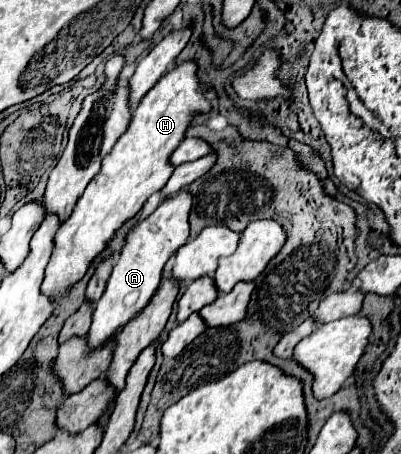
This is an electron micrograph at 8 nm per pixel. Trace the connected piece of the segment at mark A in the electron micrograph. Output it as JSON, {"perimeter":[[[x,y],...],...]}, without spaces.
{"perimeter":[[[182,189],[176,195],[166,197],[152,215],[138,221],[126,233],[126,243],[120,251],[118,263],[112,269],[106,291],[94,305],[92,327],[88,331],[90,347],[100,347],[108,335],[114,335],[116,331],[120,331],[124,327],[124,323],[128,323],[128,319],[136,317],[136,313],[146,305],[146,301],[150,301],[150,297],[154,295],[154,291],[160,285],[162,269],[164,269],[168,257],[176,249],[180,249],[180,245],[184,245],[184,241],[188,239],[190,211],[192,211],[192,195],[188,189]]]}

